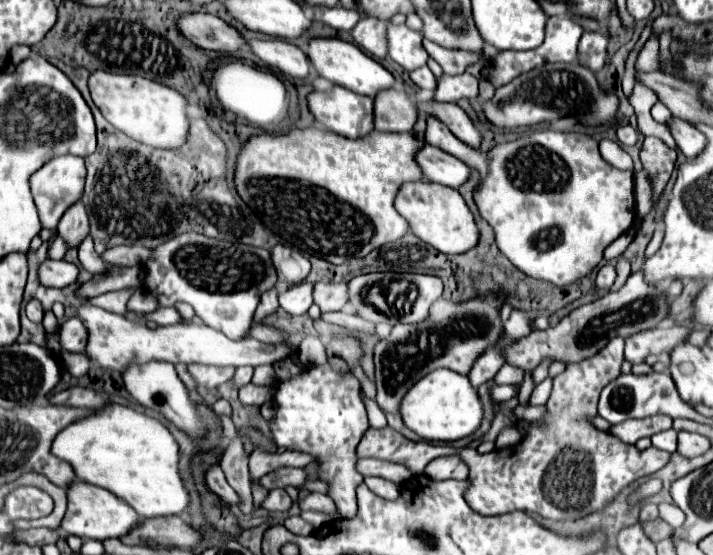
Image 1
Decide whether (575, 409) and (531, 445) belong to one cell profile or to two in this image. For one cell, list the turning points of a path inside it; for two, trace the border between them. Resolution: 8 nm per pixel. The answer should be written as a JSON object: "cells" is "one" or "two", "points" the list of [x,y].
{"cells":"one","points":[[533,442]]}

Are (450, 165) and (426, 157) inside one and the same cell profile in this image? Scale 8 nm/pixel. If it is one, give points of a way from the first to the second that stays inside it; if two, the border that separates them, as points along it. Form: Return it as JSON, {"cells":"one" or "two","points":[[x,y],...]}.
{"cells":"one","points":[[431,166]]}

